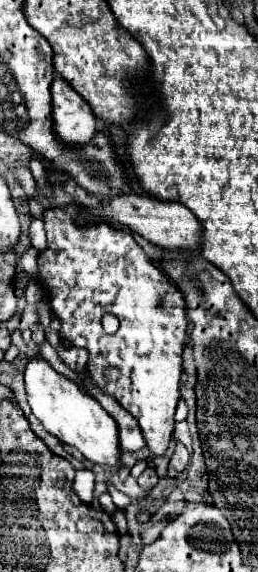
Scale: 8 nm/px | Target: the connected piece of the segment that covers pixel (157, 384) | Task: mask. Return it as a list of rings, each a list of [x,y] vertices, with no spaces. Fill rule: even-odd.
[[[78,204],[44,210],[42,220],[48,236],[48,248],[38,254],[40,276],[36,282],[46,294],[50,312],[60,320],[58,334],[68,340],[70,346],[84,348],[88,352],[86,368],[90,370],[94,384],[116,398],[116,402],[138,420],[146,446],[154,456],[160,456],[168,448],[170,434],[174,430],[174,410],[180,400],[178,384],[182,374],[182,350],[188,338],[186,300],[178,286],[146,256],[130,232],[114,228],[108,222],[78,226],[76,218],[82,210],[84,208]],[[108,312],[120,316],[120,330],[116,334],[106,334],[102,330],[100,318]],[[110,366],[120,368],[120,382],[106,382],[104,372]]]

